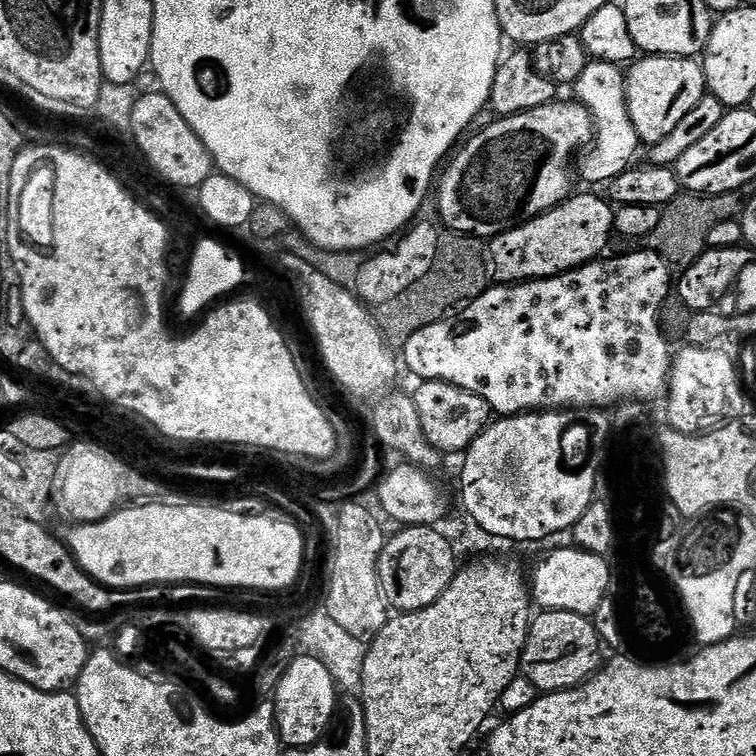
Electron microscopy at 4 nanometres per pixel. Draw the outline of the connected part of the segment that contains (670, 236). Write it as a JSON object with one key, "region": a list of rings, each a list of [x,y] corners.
{"region":[[[735,192],[721,196],[702,196],[699,194],[681,194],[661,211],[658,230],[646,237],[646,244],[657,252],[669,268],[683,270],[688,268],[708,248],[708,235],[718,222],[735,220],[742,208],[741,197]]]}

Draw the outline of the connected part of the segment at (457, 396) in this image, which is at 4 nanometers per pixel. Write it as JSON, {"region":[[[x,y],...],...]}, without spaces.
{"region":[[[425,380],[415,385],[414,399],[418,410],[422,433],[439,452],[449,454],[467,452],[469,446],[484,433],[494,413],[486,398],[478,398],[478,394],[470,394],[470,390],[462,390],[450,382],[441,380]]]}

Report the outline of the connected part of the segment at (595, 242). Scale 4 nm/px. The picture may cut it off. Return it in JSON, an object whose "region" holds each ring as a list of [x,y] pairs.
{"region":[[[573,194],[557,208],[519,224],[509,232],[491,237],[486,244],[491,279],[501,284],[544,280],[548,276],[561,276],[571,268],[581,268],[597,259],[608,239],[614,236],[614,208],[607,199],[604,200]]]}

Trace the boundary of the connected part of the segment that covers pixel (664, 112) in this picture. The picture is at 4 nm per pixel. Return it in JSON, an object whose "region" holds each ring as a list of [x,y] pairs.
{"region":[[[645,55],[627,69],[624,93],[630,110],[630,122],[638,134],[641,145],[662,142],[706,94],[704,66],[699,59],[687,56]]]}

